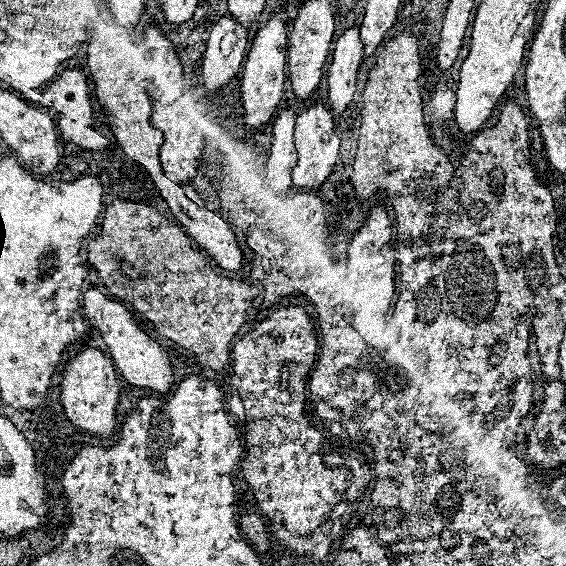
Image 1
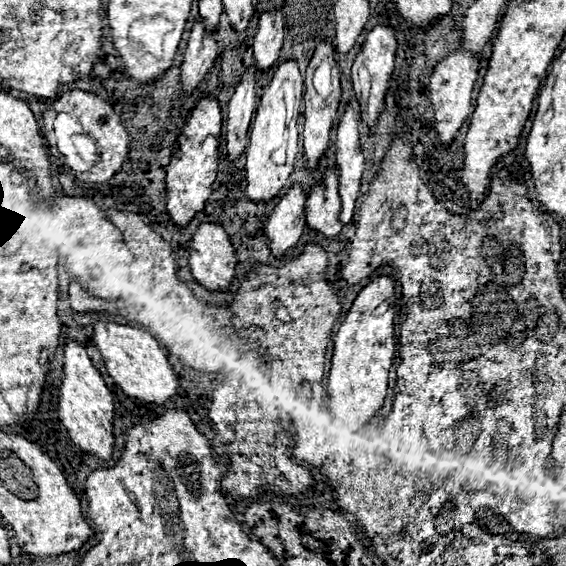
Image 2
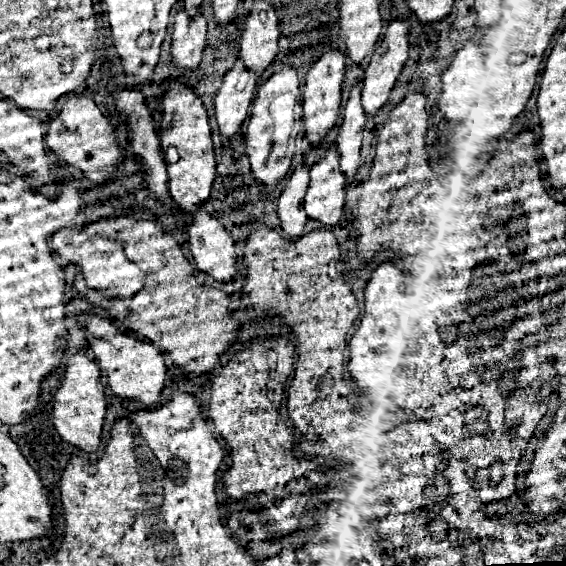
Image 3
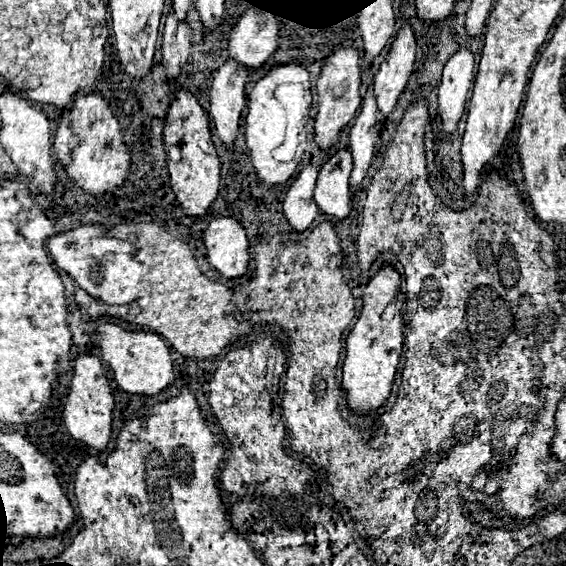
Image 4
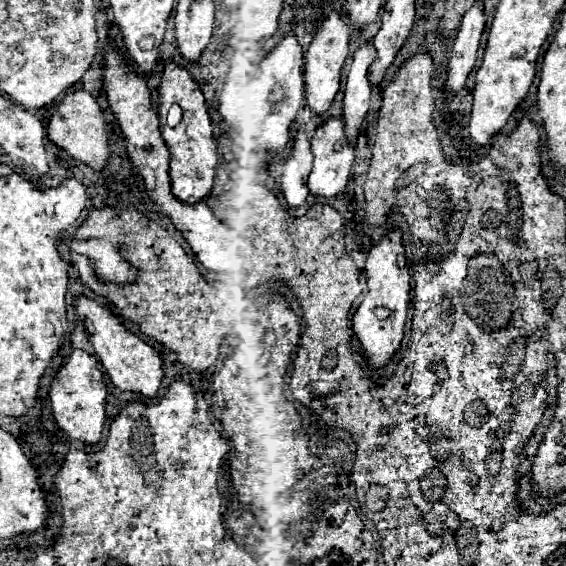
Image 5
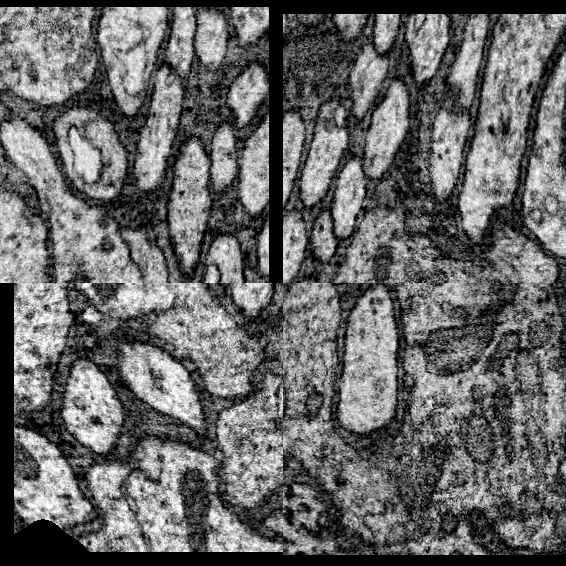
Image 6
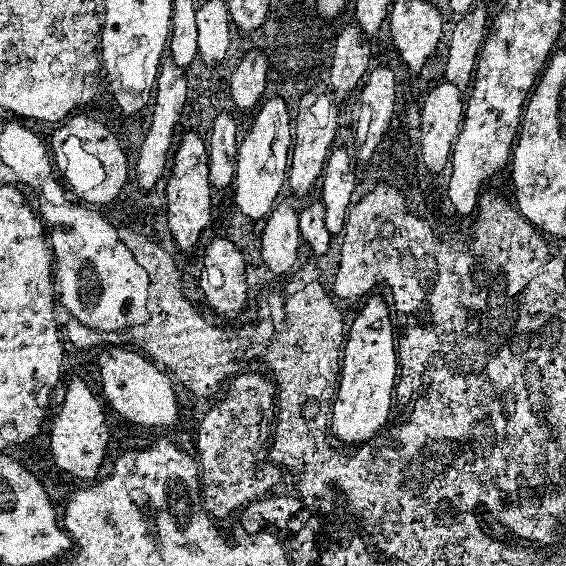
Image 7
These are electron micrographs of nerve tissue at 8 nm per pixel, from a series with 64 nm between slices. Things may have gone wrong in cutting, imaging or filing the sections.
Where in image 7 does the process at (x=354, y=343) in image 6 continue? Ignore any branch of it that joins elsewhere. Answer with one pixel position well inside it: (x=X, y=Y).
(x=363, y=403)

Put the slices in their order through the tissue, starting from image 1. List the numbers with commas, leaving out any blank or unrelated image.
1, 5, 3, 4, 2, 7, 6

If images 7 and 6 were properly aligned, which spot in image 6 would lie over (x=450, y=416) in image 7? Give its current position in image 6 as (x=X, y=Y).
(x=443, y=409)

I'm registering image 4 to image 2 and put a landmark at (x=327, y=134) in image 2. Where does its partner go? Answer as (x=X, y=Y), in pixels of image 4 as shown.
(x=341, y=137)

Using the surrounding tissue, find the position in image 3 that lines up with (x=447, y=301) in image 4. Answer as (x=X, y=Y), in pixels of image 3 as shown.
(x=452, y=287)

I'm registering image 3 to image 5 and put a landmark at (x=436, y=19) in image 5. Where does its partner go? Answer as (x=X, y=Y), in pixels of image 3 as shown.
(x=433, y=38)

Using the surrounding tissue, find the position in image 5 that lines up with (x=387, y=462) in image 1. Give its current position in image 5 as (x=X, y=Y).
(x=371, y=438)

